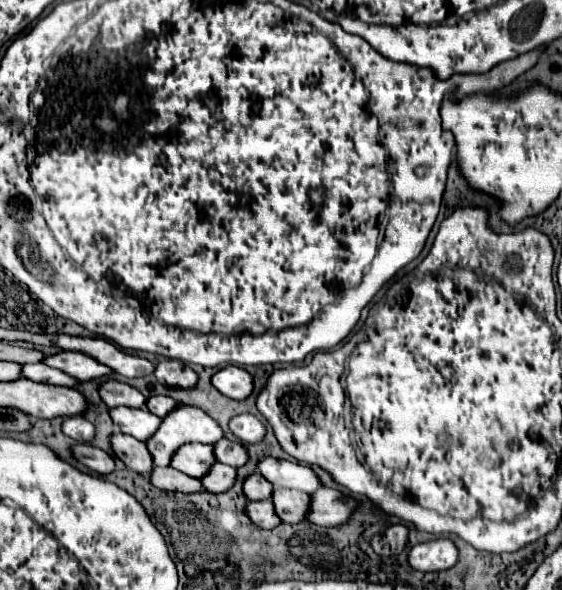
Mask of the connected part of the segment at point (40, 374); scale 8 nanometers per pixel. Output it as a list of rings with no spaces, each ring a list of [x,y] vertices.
[[[44,363],[34,365],[22,365],[20,377],[36,381],[36,383],[48,383],[48,385],[62,385],[62,387],[74,387],[78,381],[70,379],[70,375],[62,375],[62,371],[54,371],[52,367],[46,367]]]

